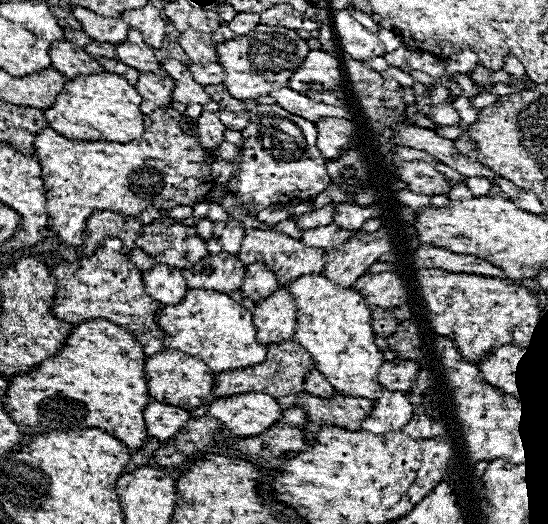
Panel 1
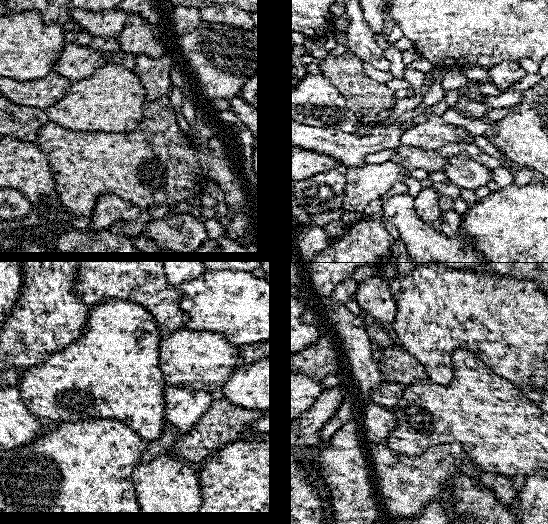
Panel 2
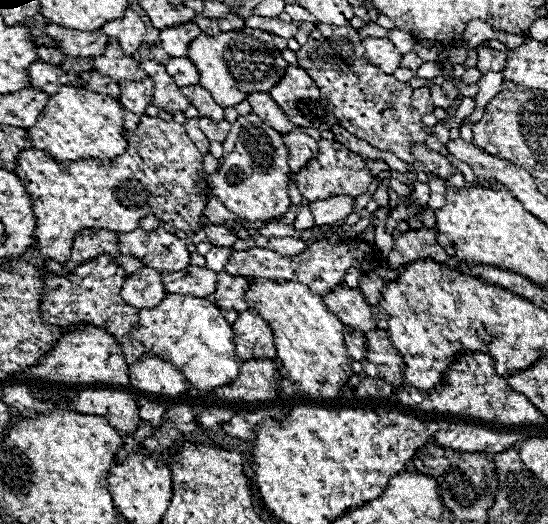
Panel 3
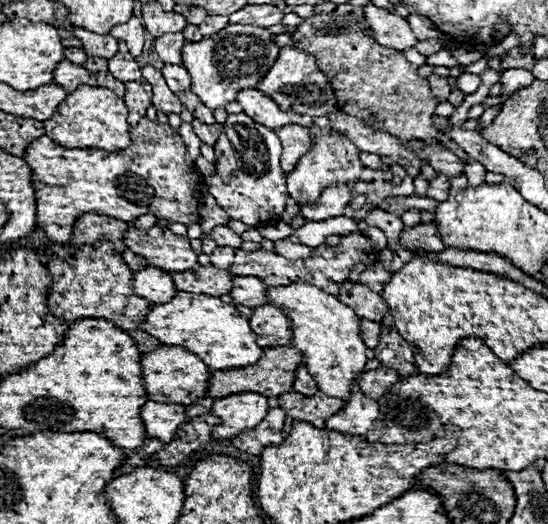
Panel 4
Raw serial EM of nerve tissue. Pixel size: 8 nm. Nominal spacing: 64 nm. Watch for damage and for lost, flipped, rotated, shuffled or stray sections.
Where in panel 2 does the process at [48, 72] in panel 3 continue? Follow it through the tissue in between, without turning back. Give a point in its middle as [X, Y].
[78, 63]

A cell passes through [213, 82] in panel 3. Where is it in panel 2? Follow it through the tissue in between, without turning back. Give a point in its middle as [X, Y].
[212, 61]

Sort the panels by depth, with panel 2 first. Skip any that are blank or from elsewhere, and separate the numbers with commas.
2, 1, 4, 3

